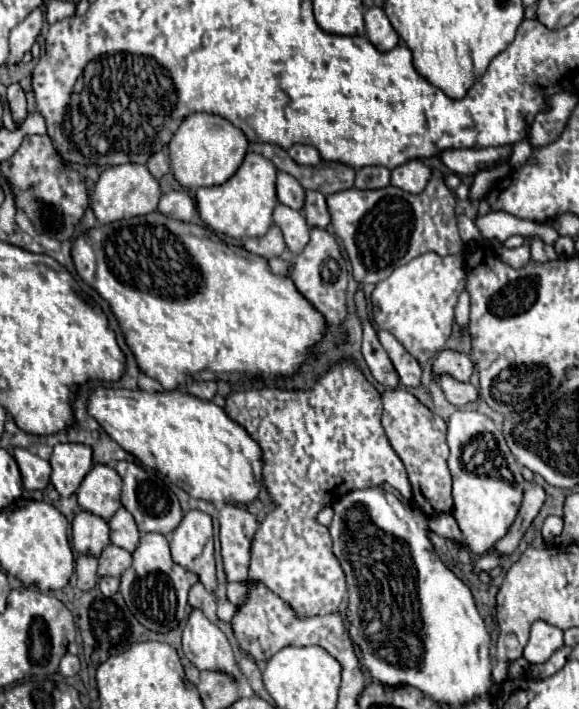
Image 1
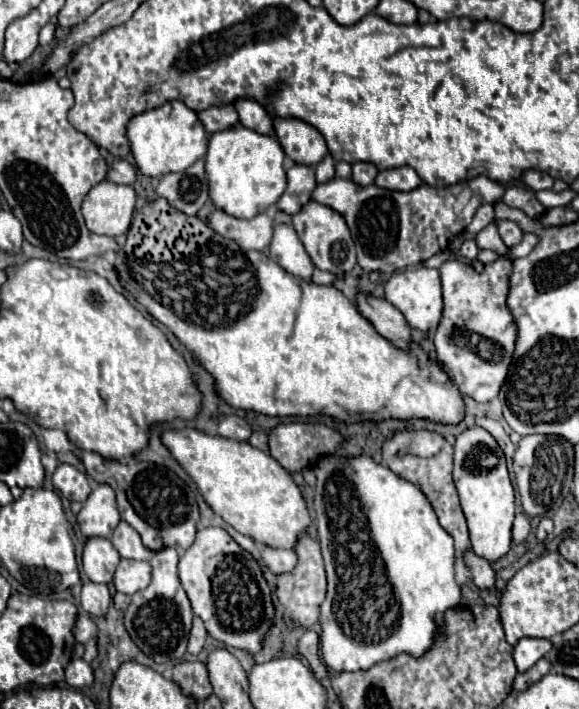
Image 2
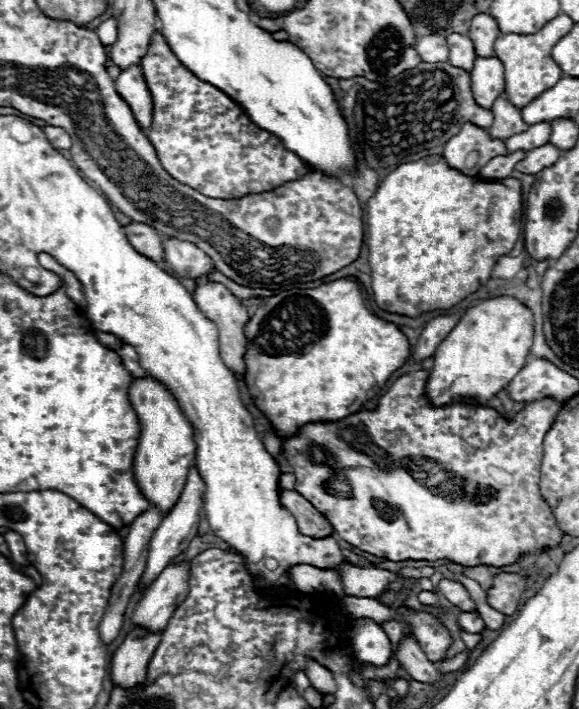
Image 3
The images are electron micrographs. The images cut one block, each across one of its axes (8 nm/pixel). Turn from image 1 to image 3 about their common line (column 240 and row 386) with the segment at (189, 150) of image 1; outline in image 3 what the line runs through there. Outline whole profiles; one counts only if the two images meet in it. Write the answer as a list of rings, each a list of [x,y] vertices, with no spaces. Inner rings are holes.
[[[150,376],[140,380],[134,378],[128,398],[140,420],[140,438],[134,454],[134,478],[146,500],[156,506],[162,516],[166,516],[178,502],[186,486],[188,468],[194,462],[196,444],[192,440],[192,426],[180,412],[172,394]]]

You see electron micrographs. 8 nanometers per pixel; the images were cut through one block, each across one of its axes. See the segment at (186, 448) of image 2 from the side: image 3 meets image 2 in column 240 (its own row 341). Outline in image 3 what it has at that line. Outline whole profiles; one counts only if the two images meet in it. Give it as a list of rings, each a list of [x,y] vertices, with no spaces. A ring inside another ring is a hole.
[[[496,296],[472,306],[434,352],[434,368],[426,384],[428,398],[434,406],[460,398],[486,404],[522,370],[532,342],[534,314],[520,300]]]

